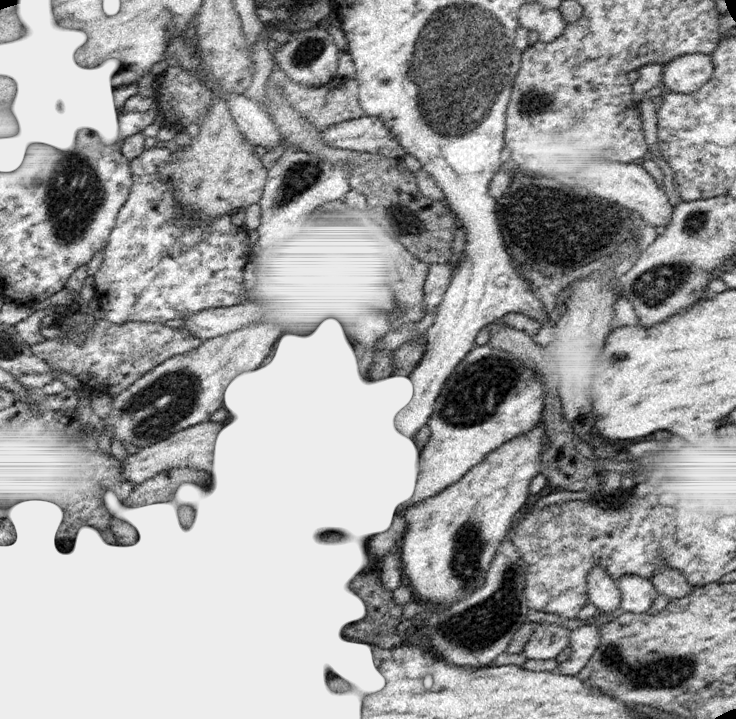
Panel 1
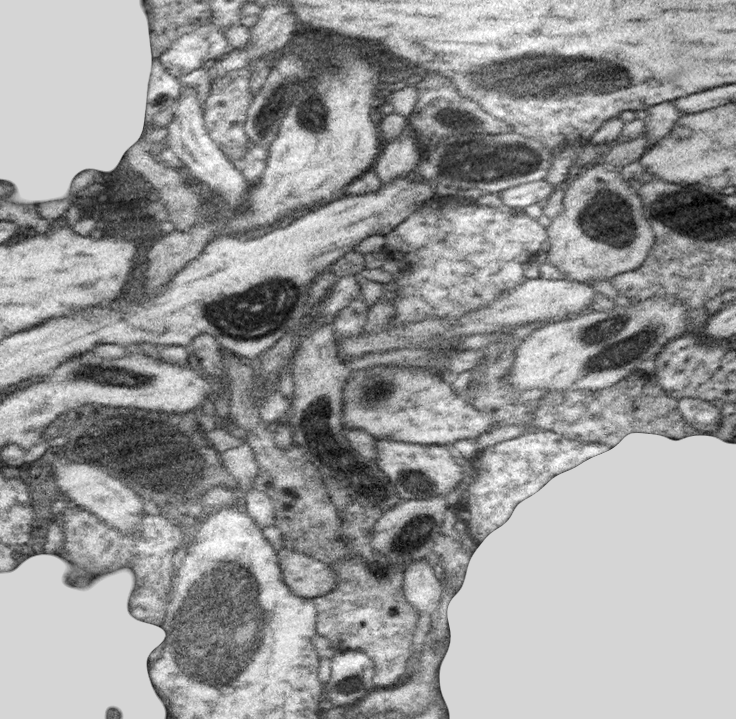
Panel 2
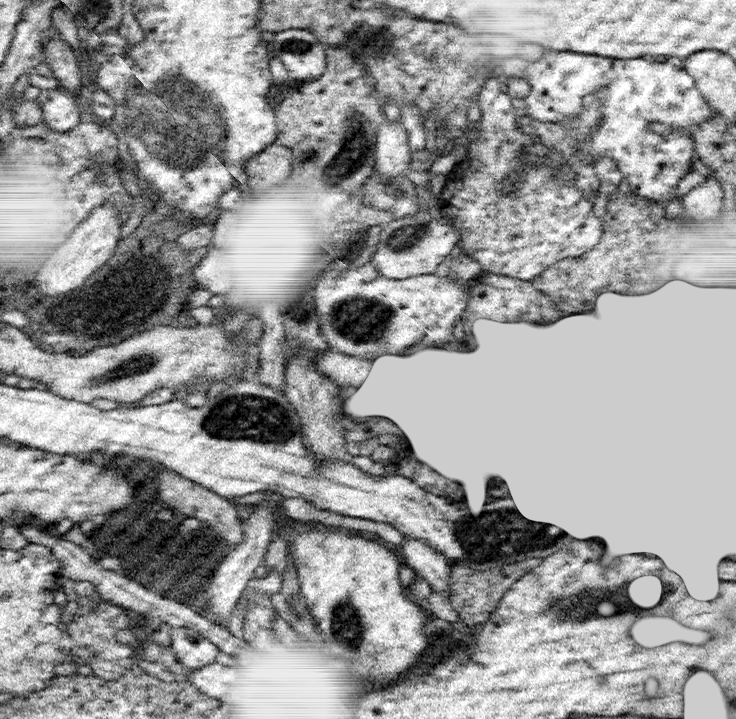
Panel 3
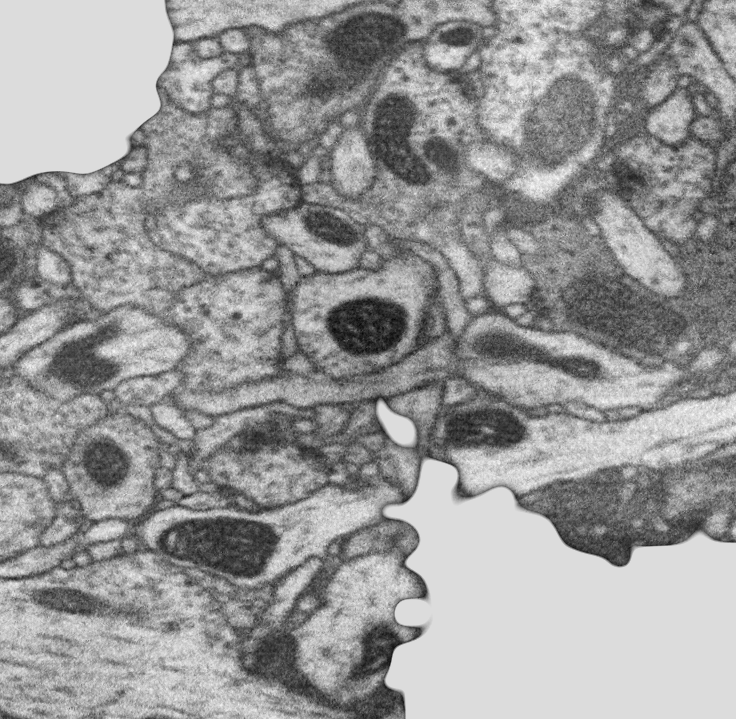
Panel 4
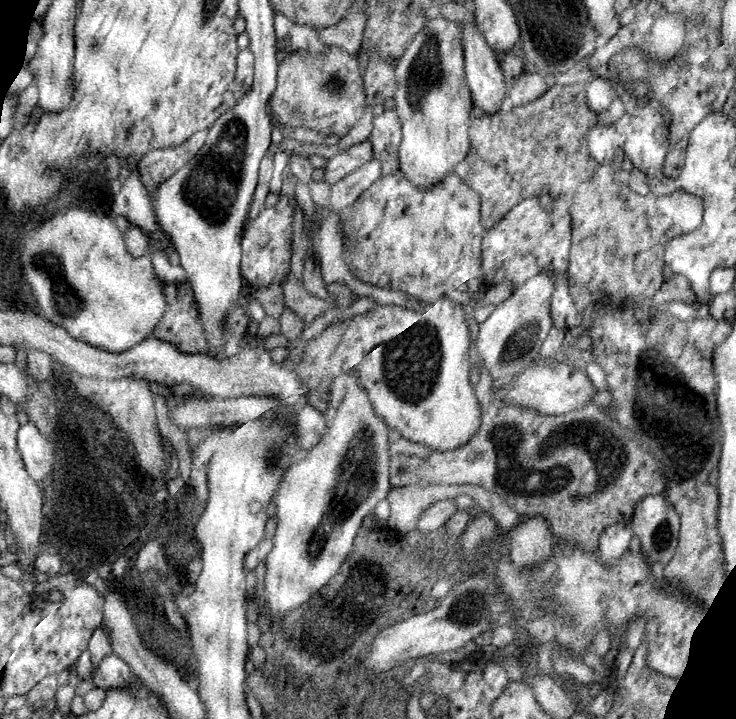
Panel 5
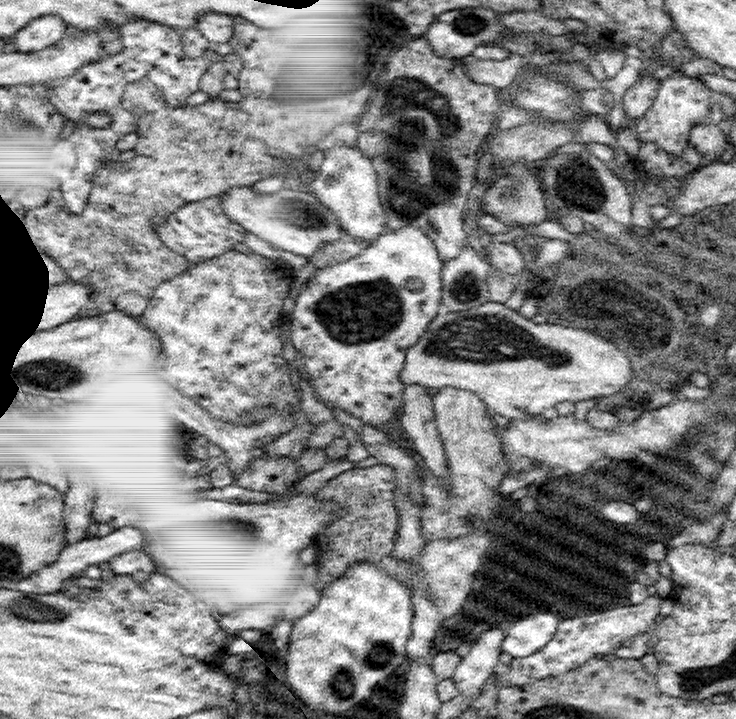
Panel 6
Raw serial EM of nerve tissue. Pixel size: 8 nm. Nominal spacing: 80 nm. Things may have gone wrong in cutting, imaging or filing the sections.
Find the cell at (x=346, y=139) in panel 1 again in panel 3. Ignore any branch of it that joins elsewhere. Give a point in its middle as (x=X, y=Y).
(x=266, y=170)

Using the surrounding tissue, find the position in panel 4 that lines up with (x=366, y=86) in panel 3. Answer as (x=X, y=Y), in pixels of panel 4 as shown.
(x=377, y=79)

